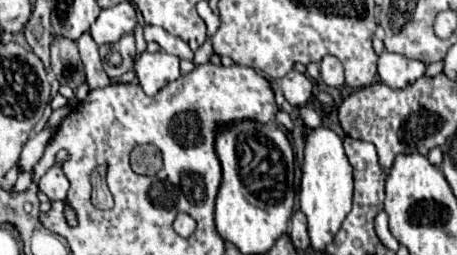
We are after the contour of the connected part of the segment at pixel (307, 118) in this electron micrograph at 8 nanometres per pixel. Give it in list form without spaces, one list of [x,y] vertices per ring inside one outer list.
[[[309,105],[299,107],[299,117],[305,123],[305,127],[317,127],[317,125],[321,125],[321,119],[323,119],[323,115],[317,113],[315,109],[311,109]]]

